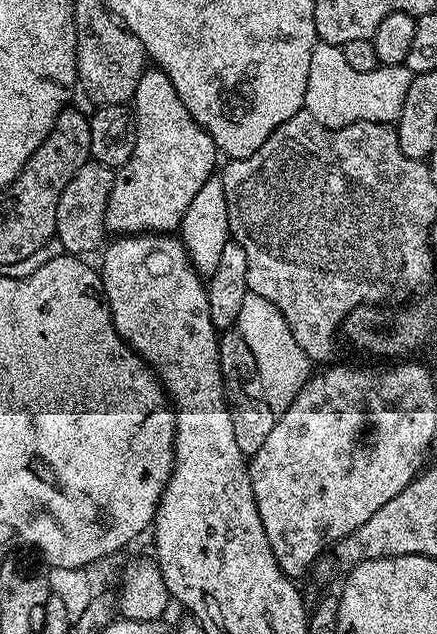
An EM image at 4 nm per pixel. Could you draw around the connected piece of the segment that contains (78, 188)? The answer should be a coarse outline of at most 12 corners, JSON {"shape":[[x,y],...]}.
{"shape":[[81,167],[59,194],[55,238],[96,253],[107,236],[112,168]]}

